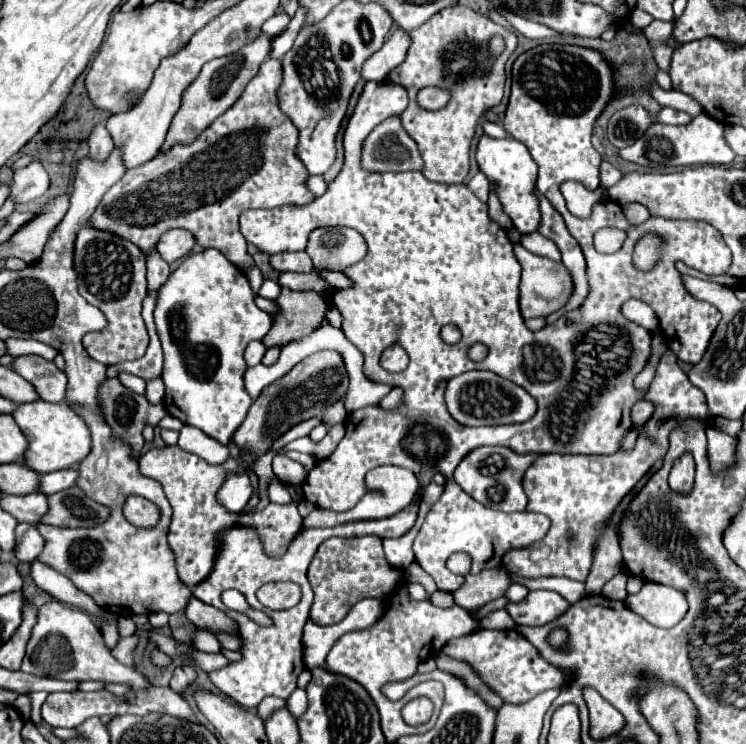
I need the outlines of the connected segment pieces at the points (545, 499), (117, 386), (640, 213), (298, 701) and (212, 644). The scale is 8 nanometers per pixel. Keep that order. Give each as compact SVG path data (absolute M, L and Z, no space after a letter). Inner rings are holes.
M665 352L661 356L661 362L657 366L657 374L655 380L651 382L649 390L645 392L645 400L651 402L655 406L653 416L647 420L645 424L645 432L639 434L639 440L635 444L633 452L615 452L611 456L573 456L573 454L543 454L537 458L537 462L525 472L523 478L523 488L525 494L529 498L527 504L527 512L537 512L537 514L545 514L551 520L551 528L547 532L545 538L541 538L539 542L525 546L525 548L511 548L505 552L503 556L503 566L511 572L517 574L521 578L541 578L541 576L565 576L571 580L579 580L585 582L589 568L591 568L591 552L595 546L597 536L601 534L601 528L605 524L605 520L613 514L615 506L619 504L619 500L649 472L649 468L661 460L669 448L669 434L683 422L689 418L697 418L697 420L707 420L707 402L705 396L699 388L693 388L693 384L689 384L687 374L679 368L677 358L673 356L673 352Z
M105 378L101 384L99 384L99 406L103 408L103 418L105 422L111 426L113 430L113 436L115 438L121 438L125 440L125 444L129 444L133 456L139 456L141 448L143 448L143 436L141 436L141 430L143 426L149 422L151 426L157 426L157 422L167 414L165 412L165 406L163 404L157 404L157 406L151 406L145 396L141 394L135 394L131 392L129 388L125 388L117 378Z
M629 203L623 207L623 212L629 223L638 226L650 217L647 208L639 203Z
M295 690L295 692L291 694L289 702L287 702L287 708L289 708L289 712L291 712L295 718L299 718L299 714L307 708L307 694L305 694L305 690Z
M199 629L194 633L193 647L207 653L217 653L220 652L222 648L212 633Z

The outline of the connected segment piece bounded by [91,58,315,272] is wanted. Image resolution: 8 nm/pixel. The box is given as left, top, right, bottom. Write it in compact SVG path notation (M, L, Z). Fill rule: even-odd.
M269 58L265 60L265 64L261 64L257 76L253 76L239 100L201 134L201 140L195 140L193 144L189 144L189 148L173 148L173 152L161 152L147 164L127 170L127 174L107 190L101 204L91 216L91 224L125 240L131 240L145 254L155 248L163 232L171 228L185 228L195 236L199 246L217 248L229 262L247 272L255 262L249 256L247 242L239 232L239 214L249 208L277 208L283 204L303 206L315 200L315 196L305 186L309 172L305 172L305 166L301 164L301 160L297 160L295 154L297 128L277 108L277 84L281 84L281 62Z

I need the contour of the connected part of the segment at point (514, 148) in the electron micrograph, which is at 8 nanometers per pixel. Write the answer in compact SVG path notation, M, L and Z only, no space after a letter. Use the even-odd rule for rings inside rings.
M483 134L481 140L479 140L475 158L477 158L479 170L487 176L489 184L495 186L495 192L497 192L499 202L503 204L503 210L513 220L513 226L519 230L519 234L537 232L539 222L541 222L539 198L533 192L535 180L537 180L537 164L533 162L525 144L517 142L511 136L505 138L505 140L495 140L495 138Z

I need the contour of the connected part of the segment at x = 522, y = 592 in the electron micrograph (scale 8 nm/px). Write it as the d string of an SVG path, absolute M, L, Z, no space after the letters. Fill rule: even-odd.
M513 583L508 588L504 596L512 602L519 602L527 596L528 592L529 590L525 586L518 583Z

